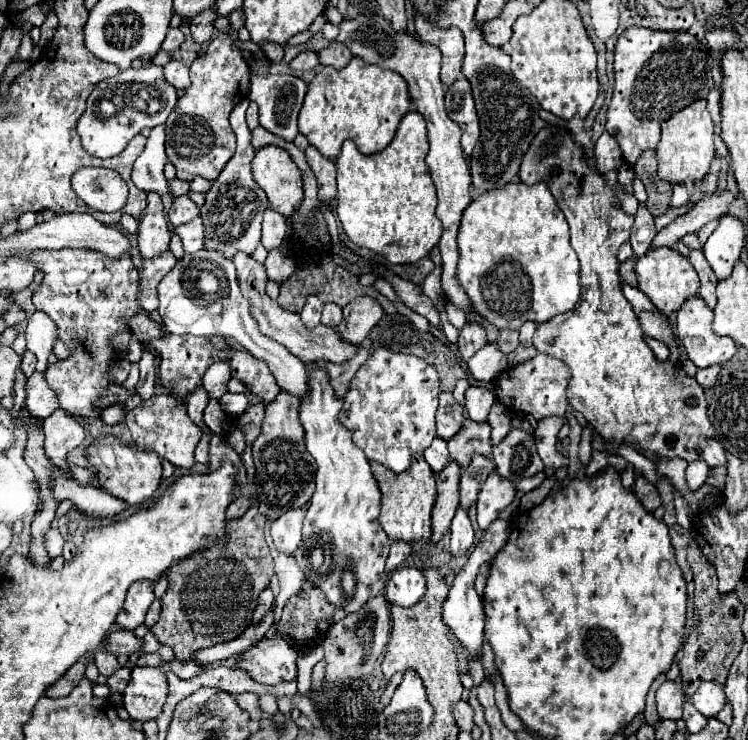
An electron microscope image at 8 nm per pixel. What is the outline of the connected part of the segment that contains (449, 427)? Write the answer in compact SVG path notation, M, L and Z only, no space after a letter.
M442 392L440 394L440 406L436 412L436 426L438 426L438 436L448 440L452 438L458 428L462 428L462 406L454 400L452 392Z

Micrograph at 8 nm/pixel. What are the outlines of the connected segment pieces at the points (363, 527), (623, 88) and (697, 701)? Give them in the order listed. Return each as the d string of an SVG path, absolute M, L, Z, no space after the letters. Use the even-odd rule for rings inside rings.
M306 364L310 372L310 394L300 404L300 422L306 430L306 448L316 460L316 490L310 498L304 516L304 542L296 552L298 564L306 578L326 594L326 600L336 606L336 610L346 610L348 614L358 612L362 604L370 598L382 594L386 586L386 556L390 548L390 538L382 532L378 524L380 516L380 490L372 476L368 458L360 448L354 446L352 434L338 424L338 414L342 410L342 400L334 396L328 374L314 364ZM320 548L324 552L324 564L320 572L314 572L310 564L310 554ZM350 570L354 574L354 590L348 594L342 588L342 576Z
M626 28L614 48L614 94L606 110L606 132L616 138L624 160L632 166L646 150L654 150L660 140L660 124L692 102L706 98L712 88L712 70L708 64L708 50L690 32L656 32L650 28Z
M704 682L690 700L692 700L692 704L694 704L706 718L712 718L712 716L716 716L716 714L724 708L724 704L726 704L724 686L714 684L714 682Z

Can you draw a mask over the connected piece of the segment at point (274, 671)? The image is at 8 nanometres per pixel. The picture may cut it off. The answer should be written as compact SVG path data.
M274 634L258 640L254 648L248 648L242 656L234 658L234 668L244 670L262 684L280 684L296 678L298 650L292 648L286 638Z

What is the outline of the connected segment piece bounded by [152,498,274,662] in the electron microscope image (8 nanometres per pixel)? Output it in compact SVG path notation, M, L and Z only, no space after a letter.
M254 498L252 508L240 518L240 520L228 520L228 536L226 544L216 544L208 548L206 552L198 552L196 556L182 560L180 564L172 566L168 572L168 590L162 596L162 610L160 620L152 626L152 634L160 644L166 644L174 648L176 658L180 662L190 662L194 652L202 648L210 648L214 644L222 644L228 640L238 638L250 624L252 624L252 612L256 608L256 600L260 592L268 586L272 578L272 556L268 550L268 544L264 540L264 522L266 518L258 512L258 504Z

